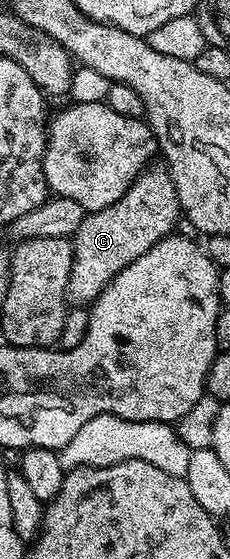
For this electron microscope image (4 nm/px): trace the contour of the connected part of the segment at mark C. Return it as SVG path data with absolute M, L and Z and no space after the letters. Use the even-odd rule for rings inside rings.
M149 166L139 175L134 182L126 189L126 193L122 197L118 197L118 201L114 201L114 205L110 205L101 211L93 211L85 214L82 225L78 225L76 234L71 236L72 240L72 268L70 269L70 277L68 278L68 302L72 305L88 305L93 299L100 296L100 290L113 279L118 273L122 273L122 269L126 269L126 265L130 265L130 261L138 261L138 257L142 257L142 253L146 253L146 249L150 249L158 241L162 241L166 236L173 234L177 230L176 222L181 222L182 212L180 202L178 201L178 193L174 189L174 181L169 177L167 170L163 166Z

